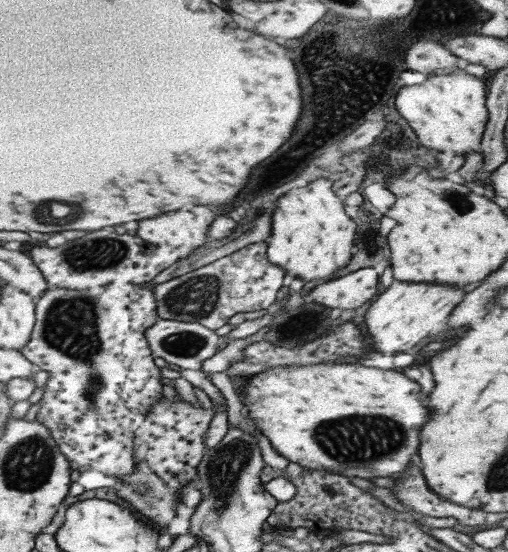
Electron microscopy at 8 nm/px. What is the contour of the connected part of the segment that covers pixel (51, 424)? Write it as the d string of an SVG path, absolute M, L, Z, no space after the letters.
M111 283L87 290L50 287L35 304L35 326L29 342L20 352L39 370L50 374L36 422L41 422L52 432L57 446L70 462L70 469L80 471L76 481L84 490L113 487L136 467L133 416L129 416L129 412L147 416L148 410L163 398L163 377L160 368L153 363L154 356L146 339L146 330L160 320L154 290L145 288L145 283Z

